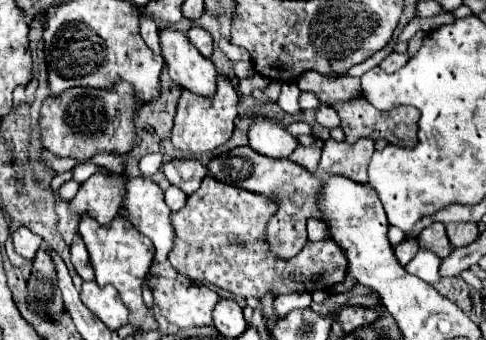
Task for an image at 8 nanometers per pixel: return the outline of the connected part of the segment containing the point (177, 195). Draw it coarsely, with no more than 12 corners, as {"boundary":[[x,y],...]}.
{"boundary":[[176,186],[164,192],[164,200],[172,212],[186,204],[186,196]]}

